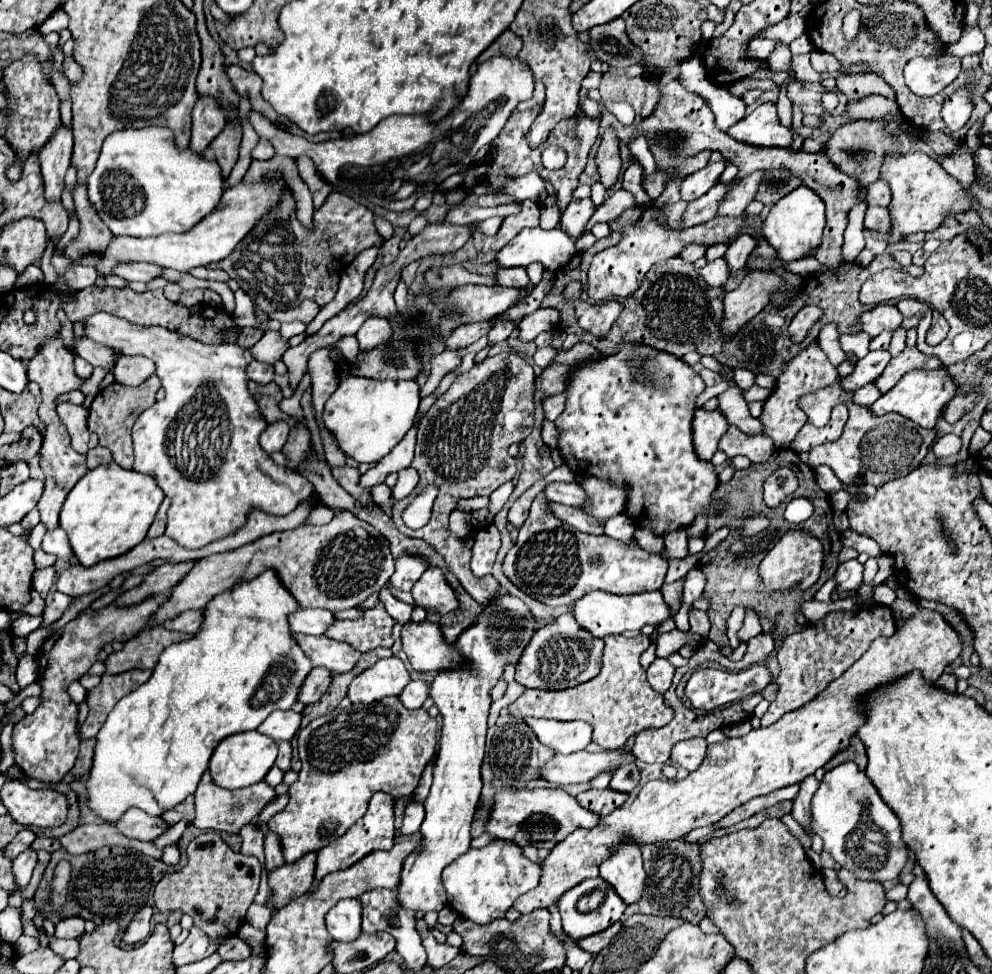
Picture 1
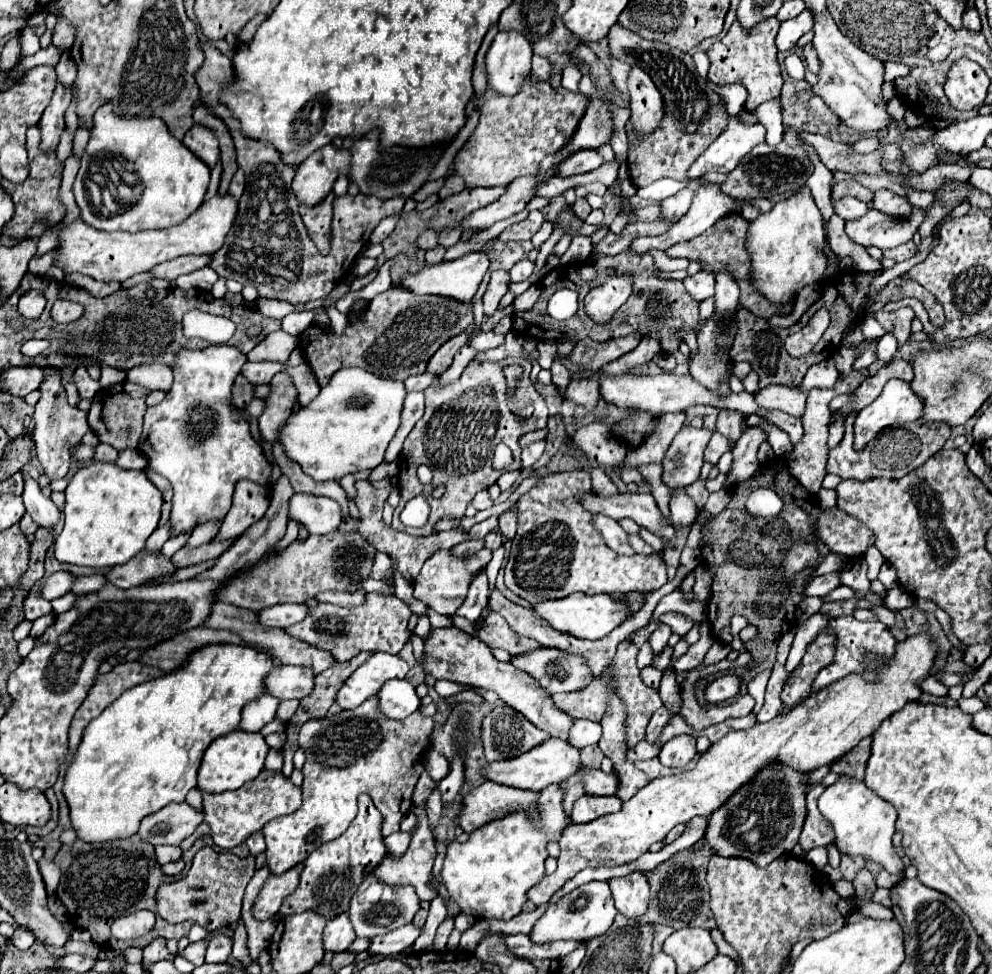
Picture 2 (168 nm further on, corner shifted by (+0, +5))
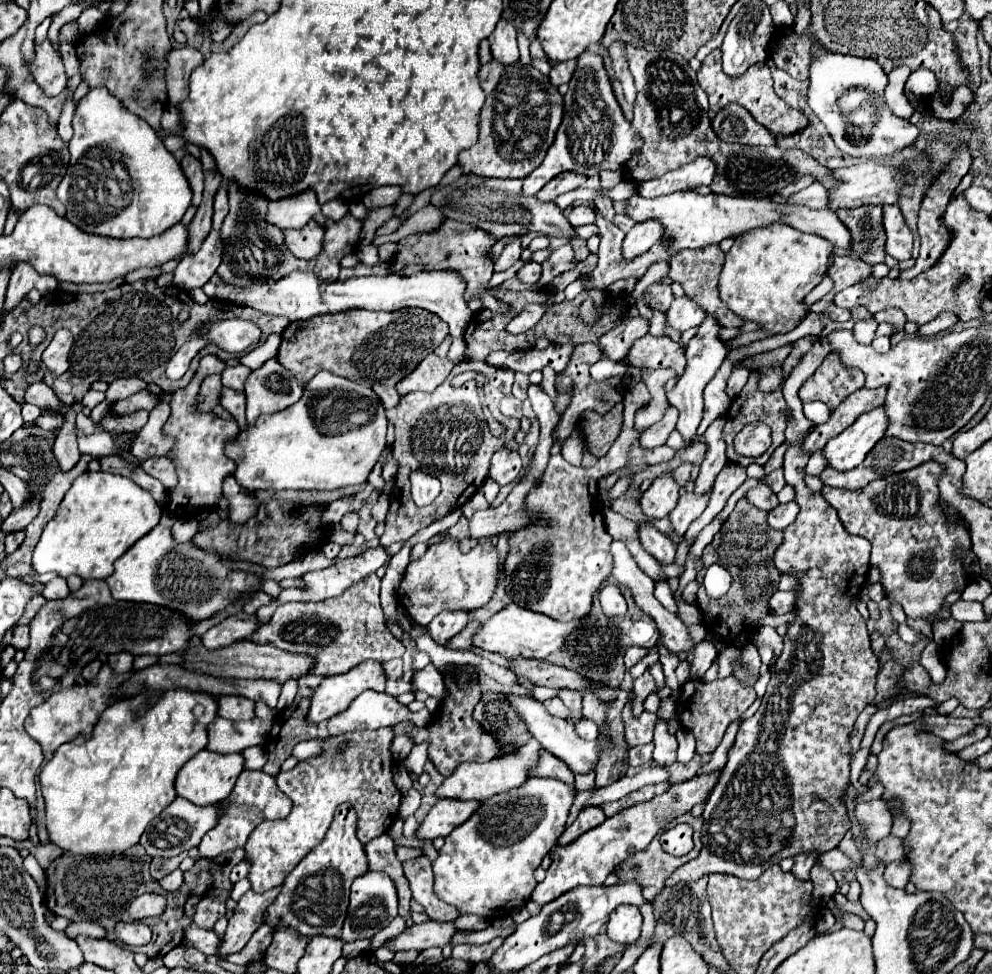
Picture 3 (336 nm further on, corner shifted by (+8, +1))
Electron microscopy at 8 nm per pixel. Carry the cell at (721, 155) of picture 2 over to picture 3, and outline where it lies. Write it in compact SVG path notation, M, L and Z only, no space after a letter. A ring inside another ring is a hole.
M697 157L697 161L691 161L681 169L639 183L637 191L643 197L661 197L675 191L687 191L701 185L711 185L713 173L715 173L713 161L709 161L707 157Z

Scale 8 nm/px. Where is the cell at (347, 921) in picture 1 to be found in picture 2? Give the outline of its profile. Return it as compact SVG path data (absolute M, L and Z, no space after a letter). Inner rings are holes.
M341 913L327 921L323 931L323 941L327 951L345 951L355 941L355 931L349 913Z

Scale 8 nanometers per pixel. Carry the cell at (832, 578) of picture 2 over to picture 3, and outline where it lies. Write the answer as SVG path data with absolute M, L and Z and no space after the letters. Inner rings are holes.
M777 591L769 599L769 613L771 615L783 615L793 611L793 601L797 601L797 593L793 591Z

